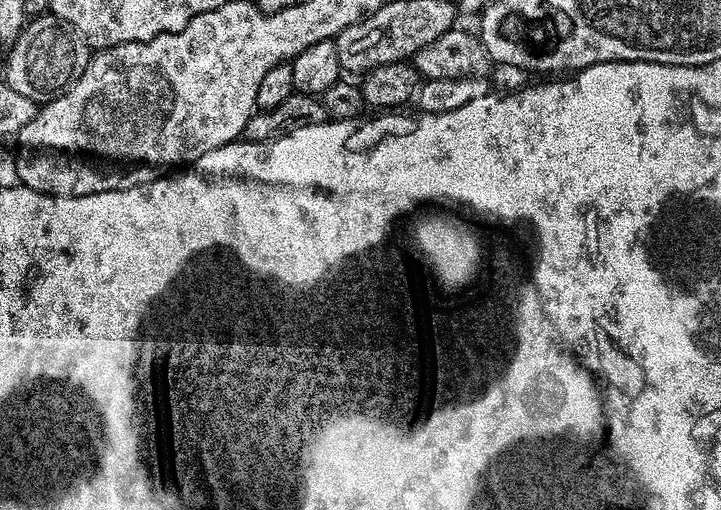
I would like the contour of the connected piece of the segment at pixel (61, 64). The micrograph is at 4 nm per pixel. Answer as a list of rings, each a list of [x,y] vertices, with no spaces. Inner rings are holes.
[[[41,14],[29,19],[22,34],[7,49],[8,61],[4,64],[3,83],[10,86],[10,90],[18,90],[25,98],[37,102],[47,102],[61,96],[74,81],[86,70],[90,59],[90,49],[83,36],[76,32],[64,20],[51,14]]]

